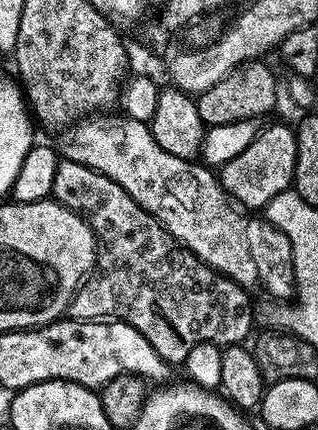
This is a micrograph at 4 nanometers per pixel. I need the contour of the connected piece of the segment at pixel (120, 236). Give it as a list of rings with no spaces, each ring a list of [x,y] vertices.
[[[63,159],[56,170],[53,197],[68,210],[72,210],[78,216],[83,216],[86,223],[89,224],[92,231],[94,231],[94,237],[98,240],[98,263],[92,275],[87,279],[86,283],[78,289],[77,294],[74,295],[74,301],[70,303],[70,310],[68,313],[69,319],[117,322],[132,326],[140,334],[144,334],[144,338],[148,338],[152,350],[156,350],[156,354],[160,354],[162,361],[171,366],[177,366],[177,364],[178,366],[185,365],[188,354],[192,354],[192,350],[196,350],[196,346],[200,346],[201,344],[217,344],[219,348],[225,350],[247,343],[246,339],[254,332],[254,308],[250,305],[251,293],[247,291],[247,289],[241,288],[236,281],[230,280],[227,276],[223,276],[222,273],[214,271],[213,268],[206,265],[198,256],[193,256],[191,252],[187,252],[178,241],[171,238],[168,234],[168,230],[162,227],[162,224],[155,216],[144,211],[120,185],[116,182],[112,182],[112,178],[108,178],[99,172],[94,172],[91,168],[80,166],[71,160]]]

